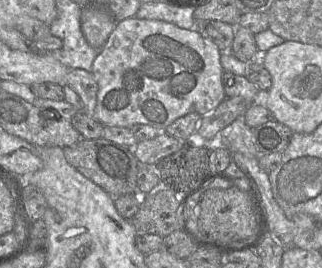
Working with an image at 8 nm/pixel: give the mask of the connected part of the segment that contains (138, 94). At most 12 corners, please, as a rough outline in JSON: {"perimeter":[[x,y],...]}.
{"perimeter":[[118,21],[93,62],[94,118],[165,132],[226,98],[196,30]]}

